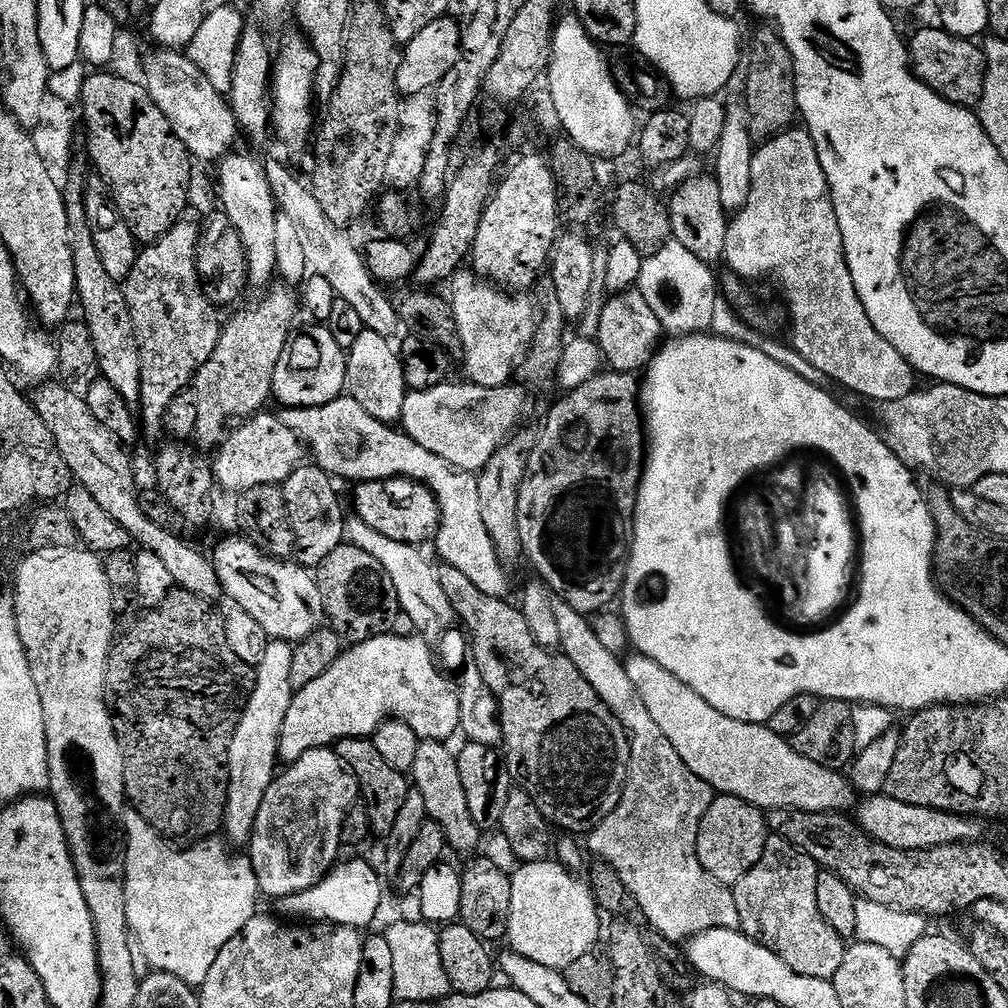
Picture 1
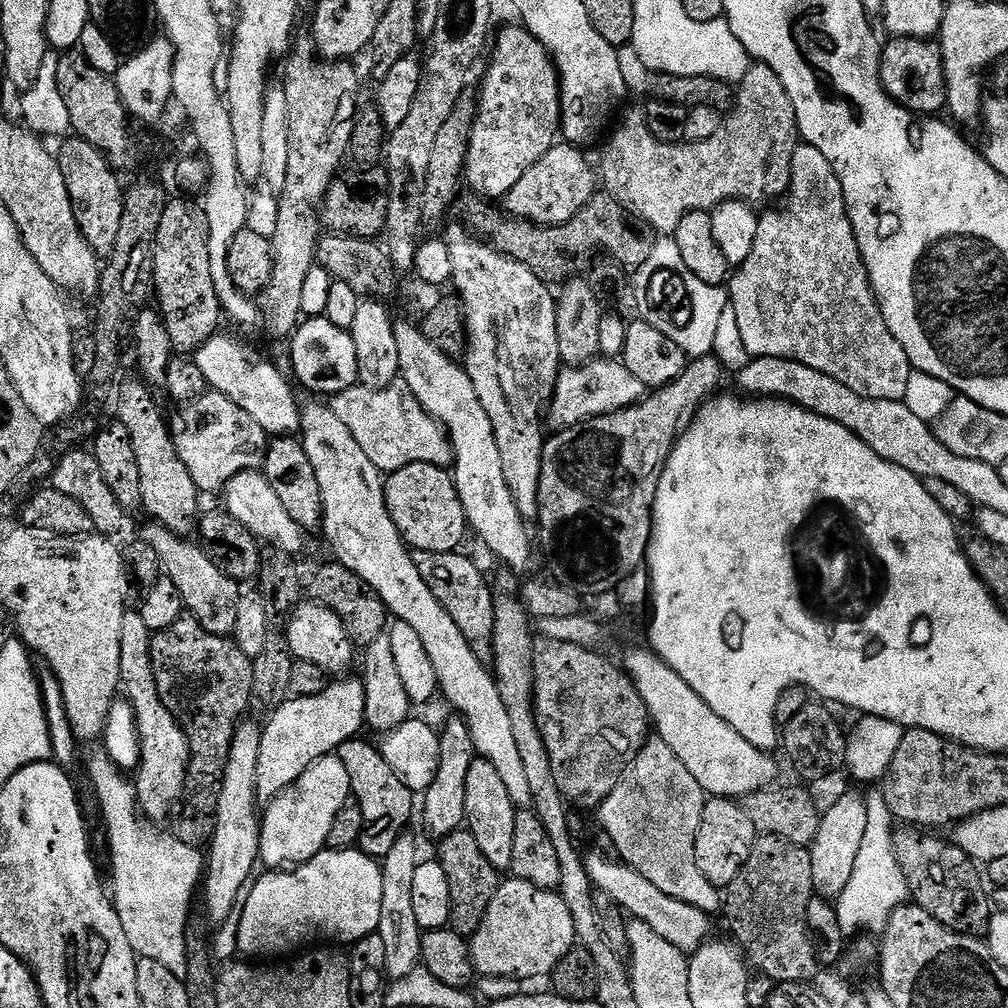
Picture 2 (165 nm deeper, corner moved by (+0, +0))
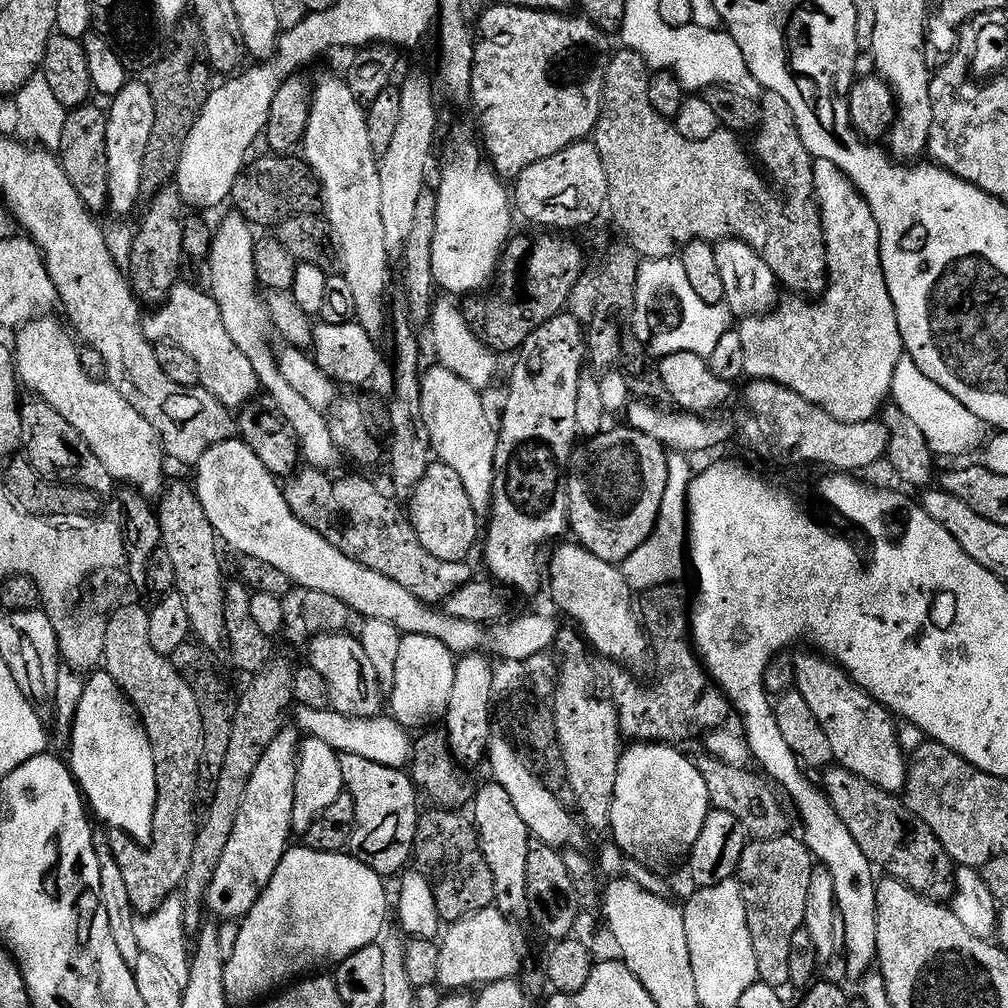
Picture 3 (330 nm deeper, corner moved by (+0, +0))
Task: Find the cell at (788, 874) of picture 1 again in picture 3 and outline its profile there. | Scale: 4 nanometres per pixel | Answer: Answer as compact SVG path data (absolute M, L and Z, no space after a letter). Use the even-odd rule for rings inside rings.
M785 834L778 838L770 838L769 840L752 840L745 846L742 858L739 860L737 868L737 879L740 890L743 894L743 902L746 906L746 914L748 915L748 925L750 926L750 938L754 942L754 958L758 958L758 980L761 984L769 984L771 988L780 990L783 989L783 984L787 985L790 981L790 946L794 934L799 928L804 927L804 919L806 918L806 894L810 894L810 878L812 877L812 870L814 861L812 852L804 845L803 839L792 837L792 834Z

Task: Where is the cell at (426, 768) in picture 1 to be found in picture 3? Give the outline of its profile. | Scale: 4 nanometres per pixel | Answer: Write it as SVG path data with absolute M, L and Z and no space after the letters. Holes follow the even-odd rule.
M297 707L294 712L295 727L305 737L326 742L336 753L358 754L358 758L370 758L370 762L378 762L378 766L404 768L411 761L413 737L409 729L404 728L391 715L381 714L374 718L350 718L328 708Z

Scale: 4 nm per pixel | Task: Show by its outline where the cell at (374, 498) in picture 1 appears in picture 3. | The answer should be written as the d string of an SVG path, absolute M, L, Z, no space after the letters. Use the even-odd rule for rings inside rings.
M439 462L429 464L422 482L418 482L411 500L407 501L406 511L418 542L434 558L442 558L442 562L467 561L472 547L475 544L477 547L482 520L470 502L470 494L466 494L466 486L462 486L462 478L458 478L452 467Z

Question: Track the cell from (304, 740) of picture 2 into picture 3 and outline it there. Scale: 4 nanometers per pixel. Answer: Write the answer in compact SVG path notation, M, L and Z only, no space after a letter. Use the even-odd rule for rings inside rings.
M286 726L280 731L278 738L270 742L266 754L262 754L262 762L258 762L258 767L254 769L254 778L250 778L242 810L238 810L238 822L234 822L234 834L230 834L230 842L222 853L222 862L218 862L218 871L214 874L214 882L210 882L206 908L211 915L213 912L217 916L217 921L243 921L266 890L270 878L274 878L274 870L278 870L290 847L288 839L293 839L294 836L292 815L296 761L301 747L301 733L295 727Z

